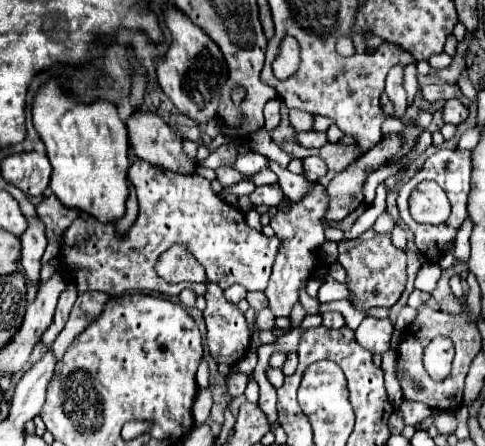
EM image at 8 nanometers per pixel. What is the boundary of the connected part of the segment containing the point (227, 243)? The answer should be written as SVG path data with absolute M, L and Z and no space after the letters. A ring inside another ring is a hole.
M136 160L128 170L128 178L138 194L138 218L128 234L120 234L116 222L100 222L86 214L80 214L62 234L58 252L60 272L66 274L66 280L70 280L78 294L100 290L110 296L122 296L124 292L142 290L178 296L184 288L190 288L204 296L208 282L218 284L222 290L232 284L242 284L246 290L266 290L280 240L252 230L246 224L244 212L224 202L210 188L206 178L196 174L182 176L174 172L158 172L146 164L146 160ZM174 244L184 244L188 252L194 254L206 270L206 282L170 284L158 276L154 266Z

